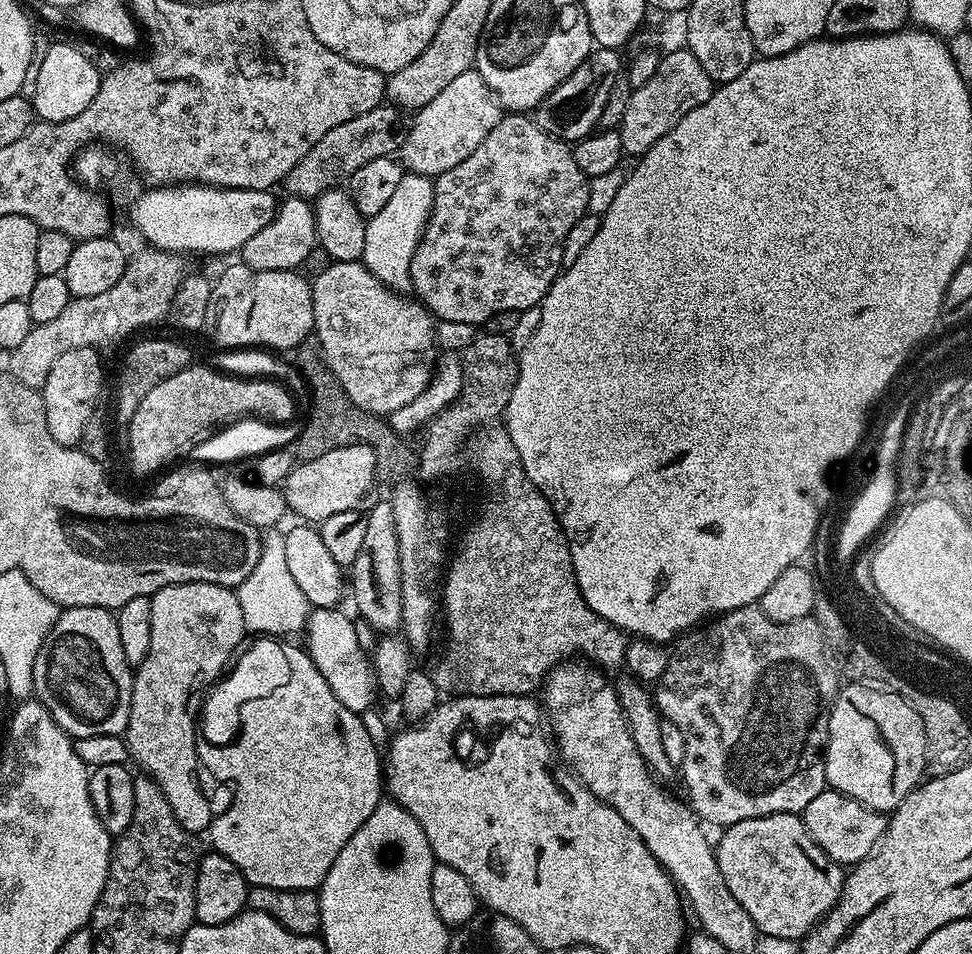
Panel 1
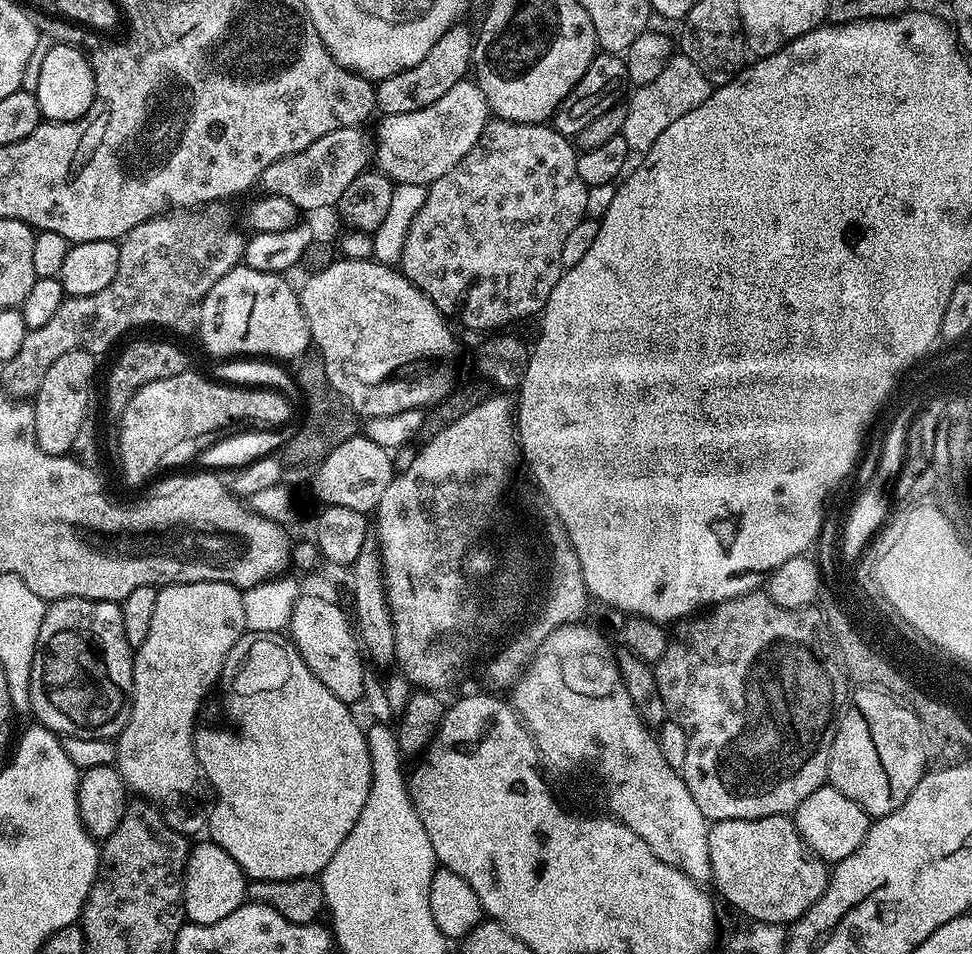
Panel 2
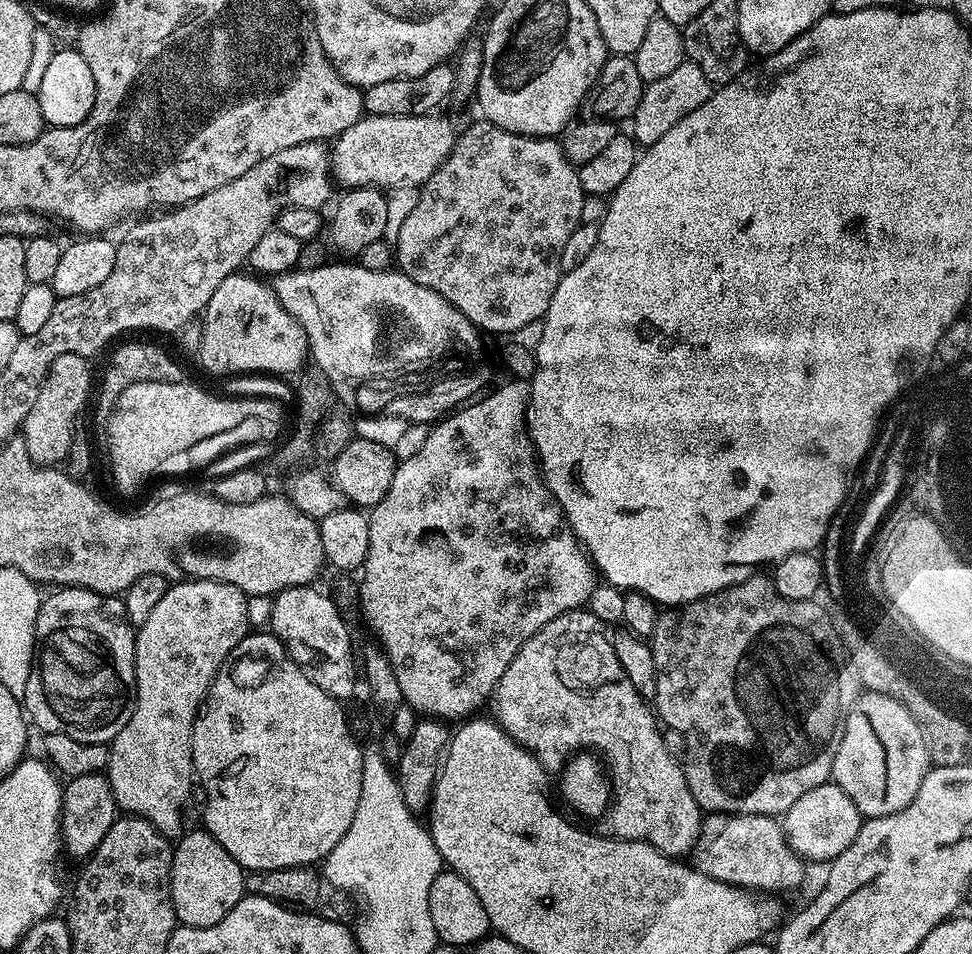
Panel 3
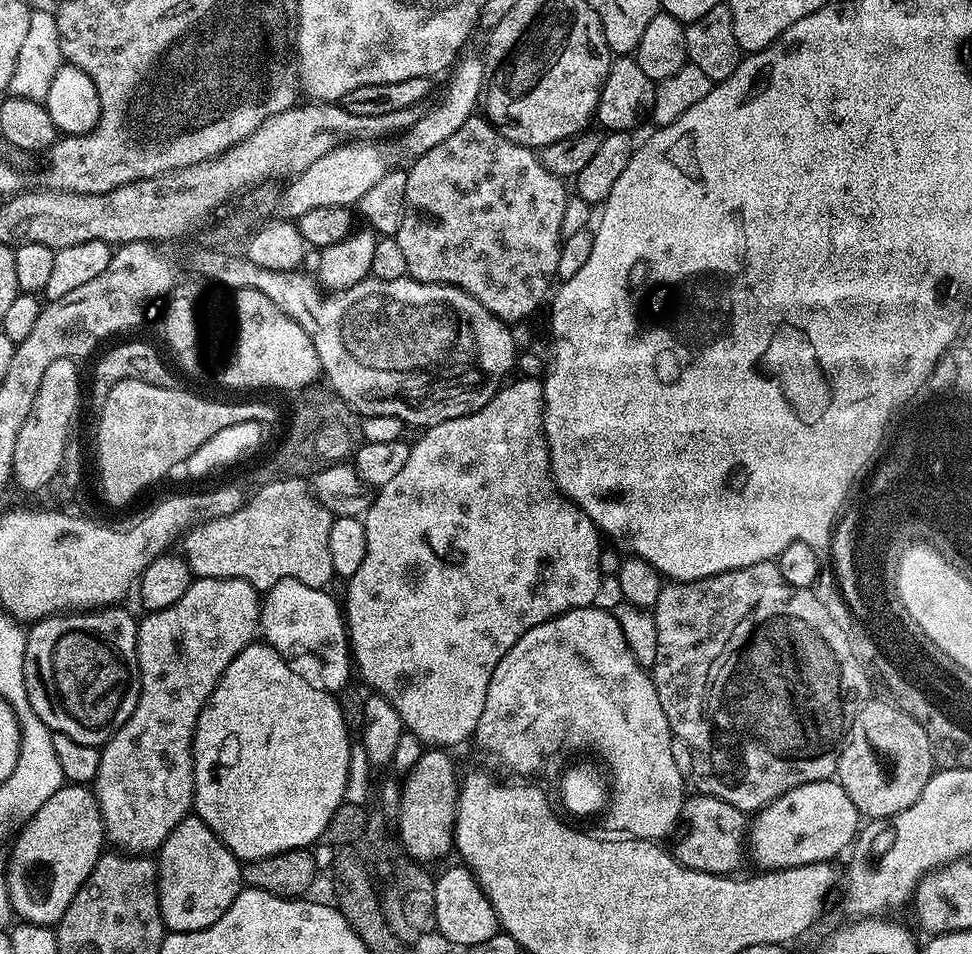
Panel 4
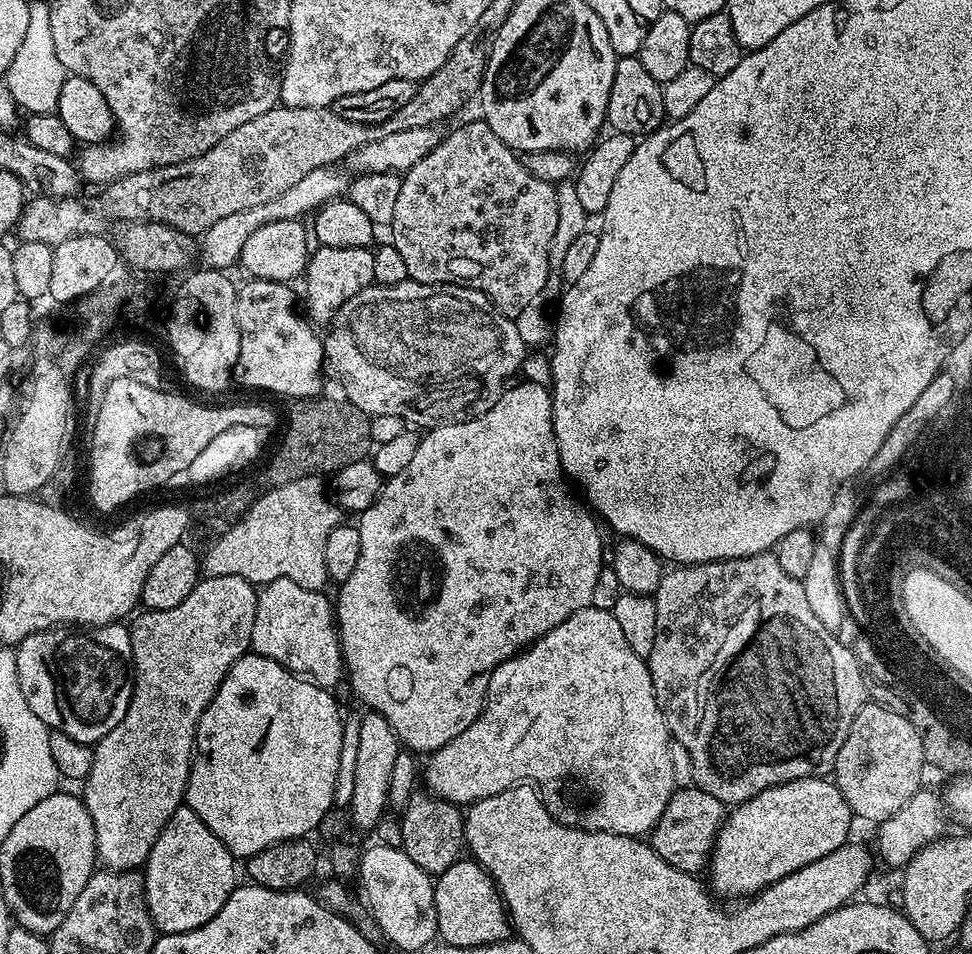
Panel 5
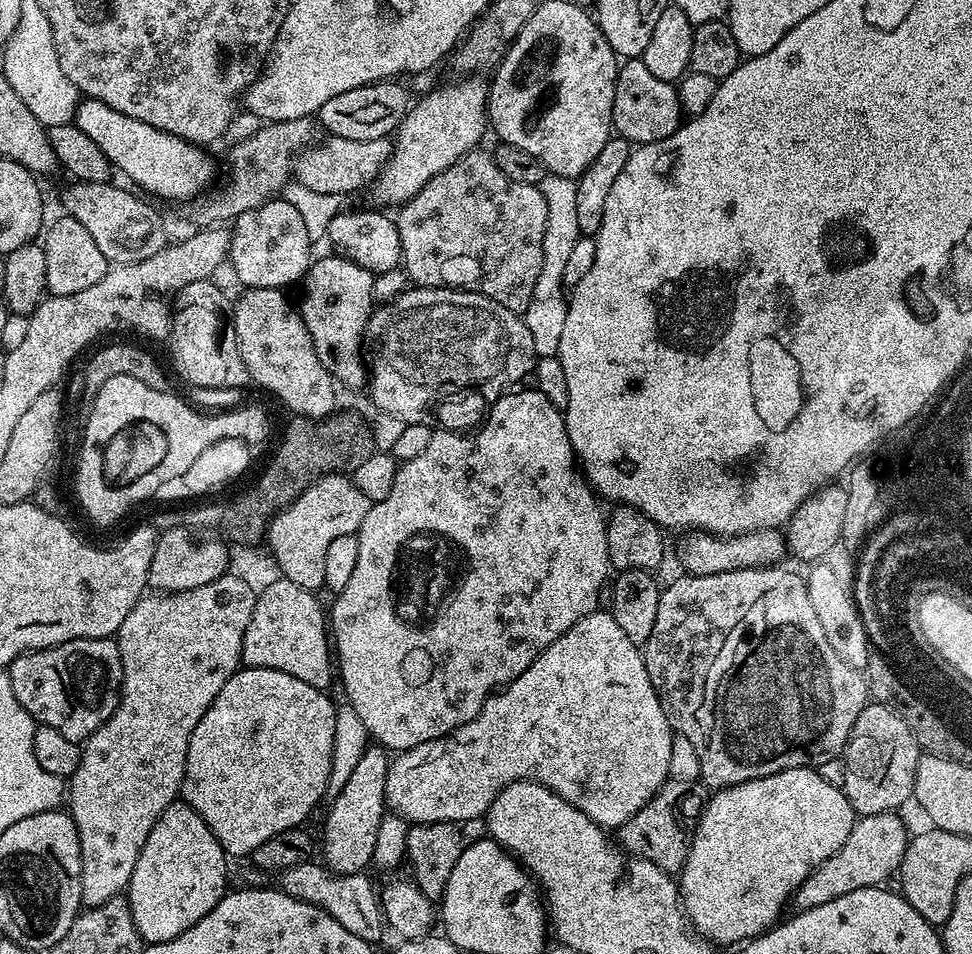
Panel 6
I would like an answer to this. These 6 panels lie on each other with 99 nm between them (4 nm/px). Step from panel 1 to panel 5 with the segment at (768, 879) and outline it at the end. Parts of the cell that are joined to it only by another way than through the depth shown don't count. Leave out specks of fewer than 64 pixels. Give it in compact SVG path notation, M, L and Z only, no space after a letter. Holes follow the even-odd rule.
M695 786L677 787L670 802L666 802L666 810L662 810L662 818L651 830L650 843L653 850L670 866L683 872L699 873L707 865L712 855L712 846L716 843L716 835L724 823L726 805L714 794L706 794L706 790Z

